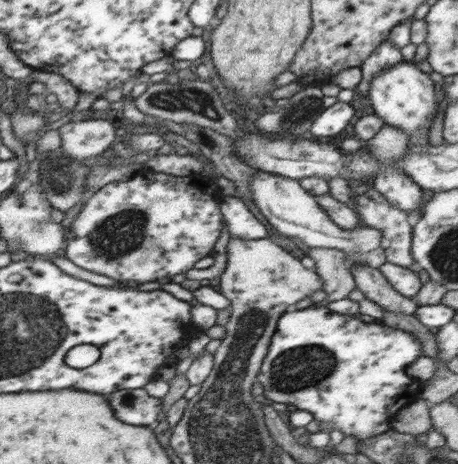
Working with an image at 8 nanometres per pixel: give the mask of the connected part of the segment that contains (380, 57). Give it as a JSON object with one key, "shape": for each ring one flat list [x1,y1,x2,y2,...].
{"shape":[[390,39,382,41,375,49,372,54,362,63,362,80,357,86,360,90,360,94,365,96,368,100,368,89,371,85,372,77,380,72,382,69,390,68,392,65,398,64,403,60,402,53,395,44,392,44]]}

